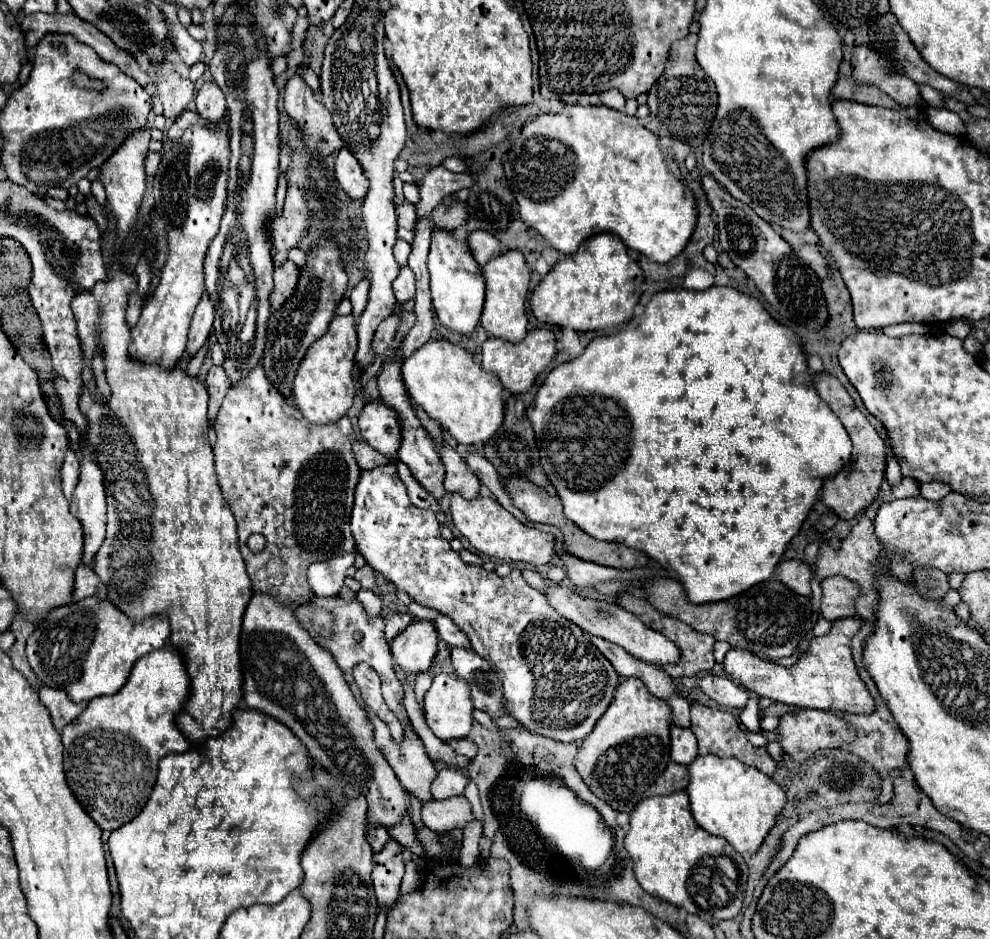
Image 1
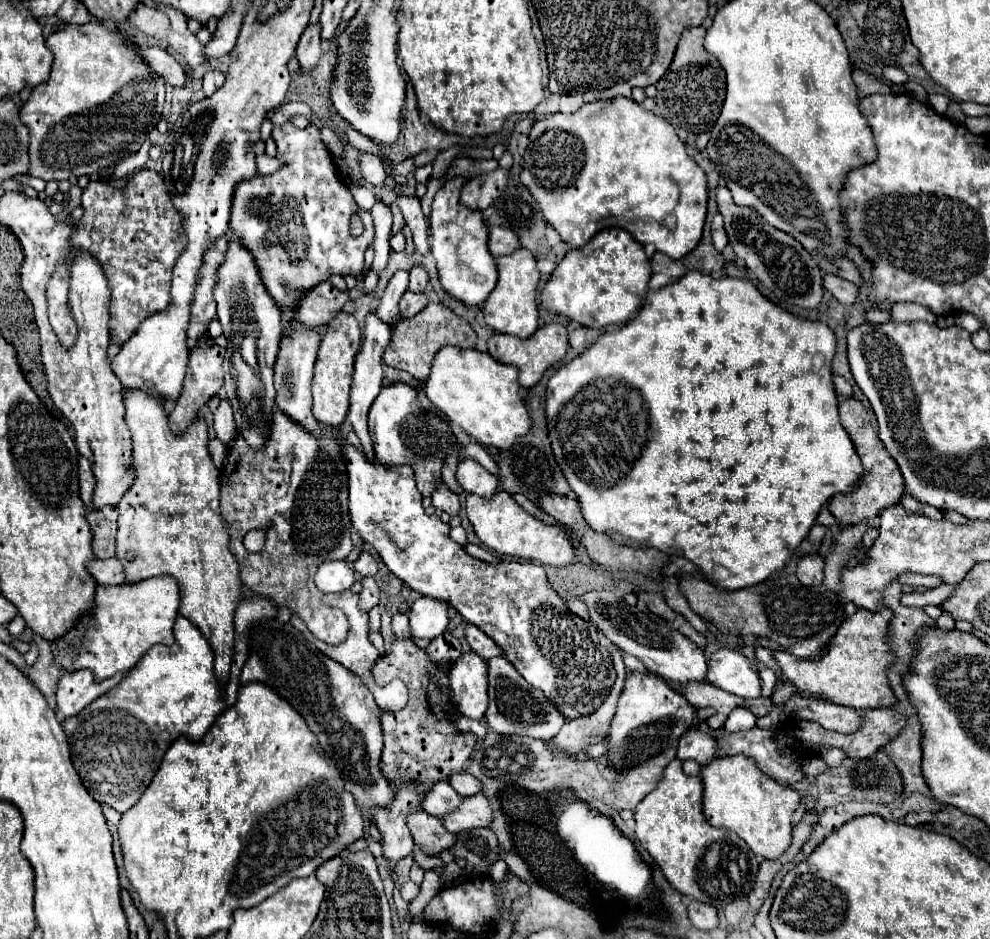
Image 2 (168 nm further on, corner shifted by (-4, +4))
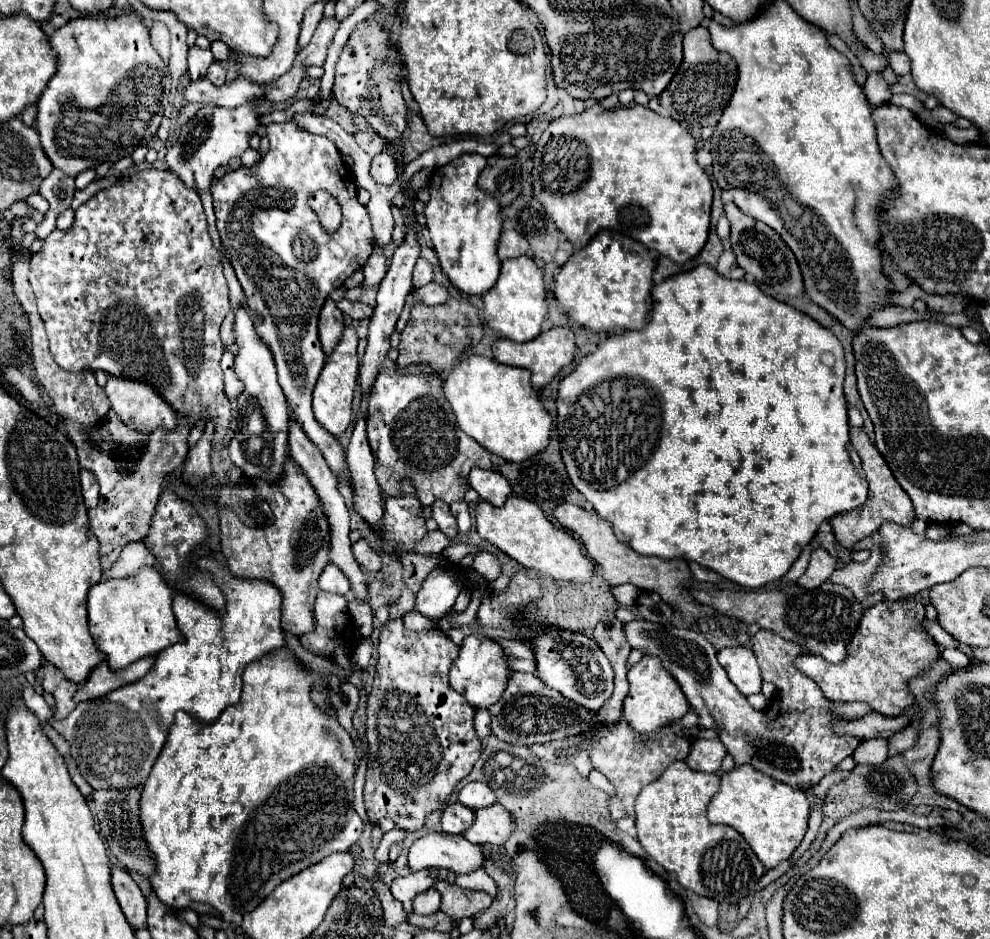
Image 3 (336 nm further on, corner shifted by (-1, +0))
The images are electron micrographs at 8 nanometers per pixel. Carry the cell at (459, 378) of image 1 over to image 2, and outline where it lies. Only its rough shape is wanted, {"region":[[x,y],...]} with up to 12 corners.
{"region":[[444,346],[428,400],[478,444],[530,428],[518,370]]}

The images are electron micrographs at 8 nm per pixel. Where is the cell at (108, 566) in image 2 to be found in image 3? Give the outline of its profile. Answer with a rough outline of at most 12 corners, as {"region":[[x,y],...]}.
{"region":[[143,542],[127,544],[103,578],[127,578],[155,556]]}

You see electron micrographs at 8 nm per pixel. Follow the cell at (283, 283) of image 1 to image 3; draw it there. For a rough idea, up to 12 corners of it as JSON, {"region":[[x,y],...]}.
{"region":[[329,298],[321,308],[319,336],[329,356],[345,328],[343,314]]}

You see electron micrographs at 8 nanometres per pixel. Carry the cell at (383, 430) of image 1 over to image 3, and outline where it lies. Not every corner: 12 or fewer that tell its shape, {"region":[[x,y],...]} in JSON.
{"region":[[429,366],[379,372],[367,438],[383,494],[461,502],[489,452]]}

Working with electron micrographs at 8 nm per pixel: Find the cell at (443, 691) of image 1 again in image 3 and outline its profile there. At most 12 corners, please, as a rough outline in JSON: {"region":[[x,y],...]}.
{"region":[[465,636],[449,684],[489,708],[509,680],[507,656],[489,636]]}

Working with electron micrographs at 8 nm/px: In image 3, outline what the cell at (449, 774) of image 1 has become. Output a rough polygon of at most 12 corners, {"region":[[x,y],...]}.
{"region":[[469,782],[459,802],[477,810],[497,802],[485,782]]}

